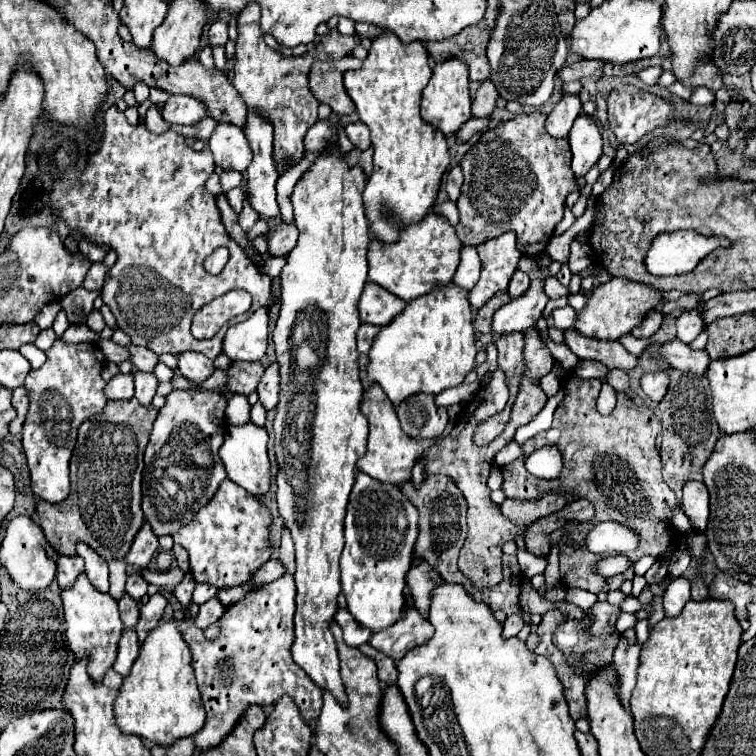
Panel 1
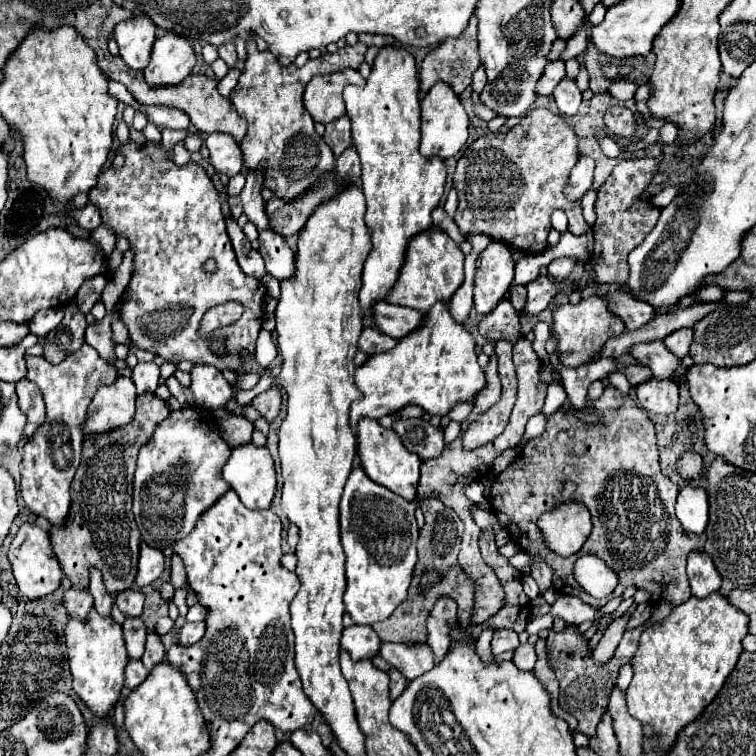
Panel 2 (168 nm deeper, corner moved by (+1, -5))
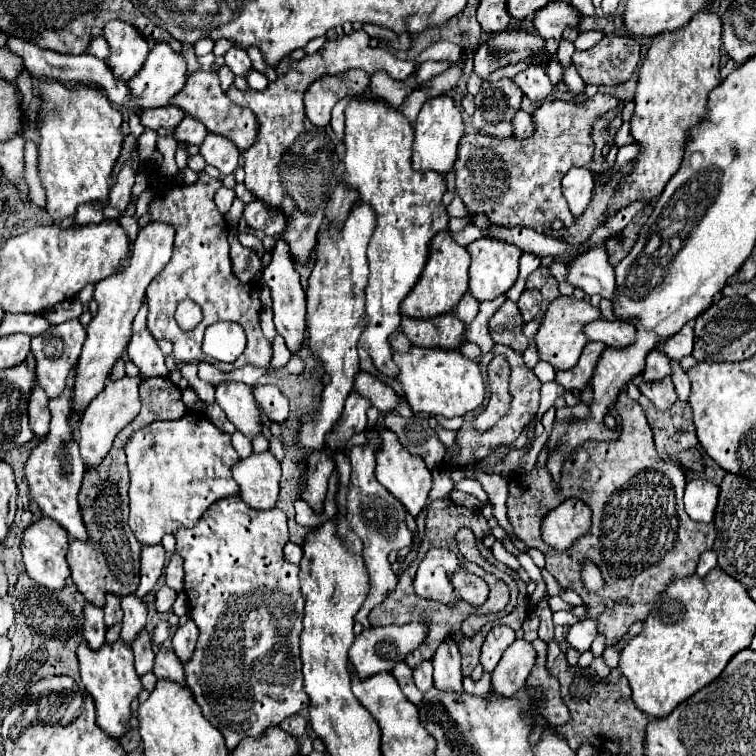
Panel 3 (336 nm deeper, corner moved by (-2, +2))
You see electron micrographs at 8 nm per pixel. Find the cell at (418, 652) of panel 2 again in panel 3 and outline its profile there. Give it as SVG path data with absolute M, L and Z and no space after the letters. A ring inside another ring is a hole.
M425 660L425 664L419 664L417 668L413 668L413 676L415 676L415 686L425 694L429 688L433 688L433 666L431 662Z

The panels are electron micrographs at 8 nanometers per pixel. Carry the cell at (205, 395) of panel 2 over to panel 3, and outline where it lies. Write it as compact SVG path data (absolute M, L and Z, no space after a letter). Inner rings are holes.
M229 382L217 386L217 404L227 414L227 418L237 426L237 430L253 440L261 434L263 420L257 402L253 400L253 388L241 382Z

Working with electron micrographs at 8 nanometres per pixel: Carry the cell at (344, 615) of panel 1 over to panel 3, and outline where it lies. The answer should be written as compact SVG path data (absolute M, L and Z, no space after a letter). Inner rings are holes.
M415 620L411 624L403 624L403 626L383 626L383 628L367 628L363 630L363 634L359 634L355 638L353 648L349 650L349 662L353 666L353 670L357 672L359 680L365 680L373 674L379 672L391 672L395 668L395 664L405 662L405 658L419 646L425 642L425 636L429 632L427 620Z

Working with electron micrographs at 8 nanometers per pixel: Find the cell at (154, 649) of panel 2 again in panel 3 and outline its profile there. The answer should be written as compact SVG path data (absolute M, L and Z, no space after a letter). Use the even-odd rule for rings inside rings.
M161 648L161 652L157 654L155 658L155 670L153 674L161 680L161 678L167 678L169 682L177 682L181 686L187 686L185 684L185 670L183 670L183 664L181 660L177 660L177 656L171 652L171 650L165 650Z

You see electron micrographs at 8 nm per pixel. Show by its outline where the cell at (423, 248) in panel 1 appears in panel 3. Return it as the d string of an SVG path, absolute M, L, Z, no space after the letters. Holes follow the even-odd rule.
M449 232L437 234L431 242L425 272L423 272L421 280L417 282L417 286L413 288L413 292L403 300L401 314L407 318L425 320L425 318L435 318L435 316L453 312L453 308L457 308L463 294L469 290L469 274L467 274L469 264L471 264L469 252L463 246L455 244L455 240L451 238Z

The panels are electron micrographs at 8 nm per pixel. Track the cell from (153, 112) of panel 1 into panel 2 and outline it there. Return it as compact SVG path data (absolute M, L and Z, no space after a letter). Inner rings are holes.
M162 129L162 145L166 147L168 155L172 155L172 147L186 137L186 131L174 131L174 129Z

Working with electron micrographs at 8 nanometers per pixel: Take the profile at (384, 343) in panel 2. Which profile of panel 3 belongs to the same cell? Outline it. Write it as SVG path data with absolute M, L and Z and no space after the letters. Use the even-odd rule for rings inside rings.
M401 330L393 332L393 336L389 338L389 344L391 344L393 352L407 352L407 350L413 346L413 344L411 344L411 340L409 340Z

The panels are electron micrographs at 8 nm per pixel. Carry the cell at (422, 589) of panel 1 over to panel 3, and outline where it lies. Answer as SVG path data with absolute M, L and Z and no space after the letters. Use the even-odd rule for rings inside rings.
M445 640L433 658L435 666L435 686L439 690L449 690L449 692L463 692L461 686L461 654L457 650L457 644L453 640Z

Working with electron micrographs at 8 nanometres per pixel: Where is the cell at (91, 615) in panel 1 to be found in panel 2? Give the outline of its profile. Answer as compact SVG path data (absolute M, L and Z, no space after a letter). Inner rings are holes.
M92 607L84 621L76 617L68 617L68 625L64 633L66 633L70 671L74 679L72 681L74 691L96 717L104 717L118 701L122 689L122 673L128 659L122 639L122 625L118 625L110 615L102 617Z

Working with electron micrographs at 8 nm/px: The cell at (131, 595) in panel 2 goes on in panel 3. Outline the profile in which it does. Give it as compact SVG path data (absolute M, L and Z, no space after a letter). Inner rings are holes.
M125 596L121 598L121 608L125 612L121 622L121 640L125 644L133 644L139 632L145 628L147 606L143 600L137 600L137 596Z

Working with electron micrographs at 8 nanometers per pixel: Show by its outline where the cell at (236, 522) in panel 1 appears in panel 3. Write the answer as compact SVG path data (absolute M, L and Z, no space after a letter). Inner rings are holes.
M229 496L225 500L219 500L201 516L201 520L193 528L179 528L175 532L177 540L177 554L183 558L183 568L185 568L185 594L187 594L187 604L189 604L189 616L199 628L199 642L197 642L197 652L193 654L193 660L185 664L187 672L187 686L191 688L191 694L195 702L201 706L203 716L209 718L217 728L223 728L223 736L227 742L227 748L235 748L243 738L245 730L241 730L241 718L257 718L257 738L265 734L269 726L281 724L287 716L299 714L303 708L309 706L309 698L305 696L303 690L303 674L301 674L301 658L299 658L299 634L301 634L301 620L303 620L303 596L299 590L299 566L289 564L283 558L283 546L289 542L289 532L287 532L287 516L283 510L273 508L273 510L253 510L249 508L239 496Z

